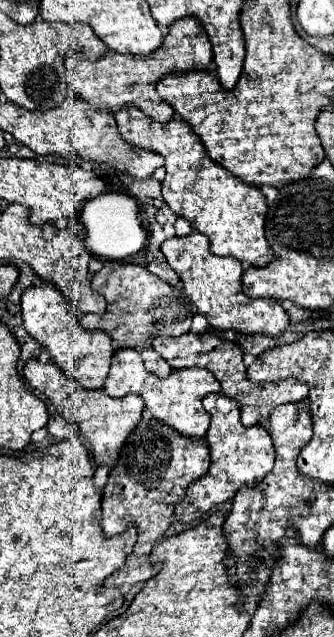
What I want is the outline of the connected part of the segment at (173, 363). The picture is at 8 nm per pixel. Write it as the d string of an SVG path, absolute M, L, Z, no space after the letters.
M184 333L176 339L168 339L168 337L156 337L152 341L154 351L164 357L172 369L184 369L184 367L204 367L208 371L214 373L214 377L220 381L222 385L222 393L240 403L240 421L246 427L252 425L266 425L268 417L272 413L272 409L276 409L278 405L288 405L288 403L302 403L308 399L308 385L304 385L302 381L296 379L288 379L288 381L278 381L278 383L252 383L246 377L246 367L242 363L242 349L238 349L236 343L224 341L214 333Z

